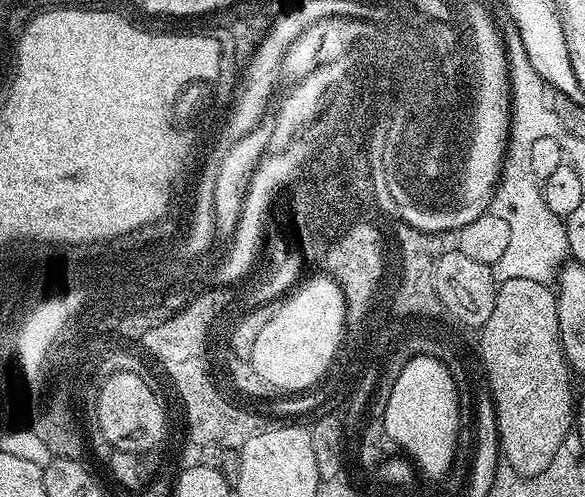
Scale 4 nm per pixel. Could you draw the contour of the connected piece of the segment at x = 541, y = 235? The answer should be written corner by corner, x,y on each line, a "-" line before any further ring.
506,17
498,20
498,31
502,36
504,49
507,52
507,75
510,83
510,124
508,146
504,153
501,178
495,188
491,198
490,212
497,217
504,218
509,223
509,247
502,254
501,259
491,265
491,275
496,284
505,281
537,281
548,285
554,284
559,278
559,270
564,263
568,262
569,254
566,241
566,225
564,220
545,205
545,197
541,181
533,174
532,150
533,141
538,141
541,137
548,135
559,135
561,131
561,103
555,99
556,90
550,87
533,69
532,62
529,61
529,53
525,53
525,44
521,42
521,33
517,30
517,21

